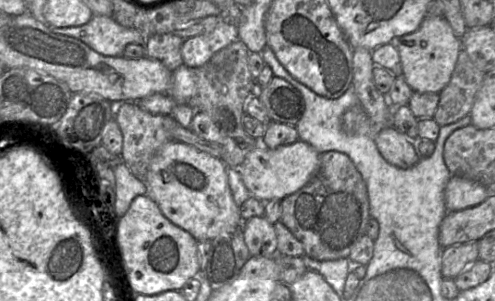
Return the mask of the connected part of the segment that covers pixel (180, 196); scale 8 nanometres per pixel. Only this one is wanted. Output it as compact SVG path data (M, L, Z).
M168 141L153 156L146 174L148 194L172 223L189 232L197 241L211 240L242 227L244 220L228 182L227 166L208 153L179 141Z

